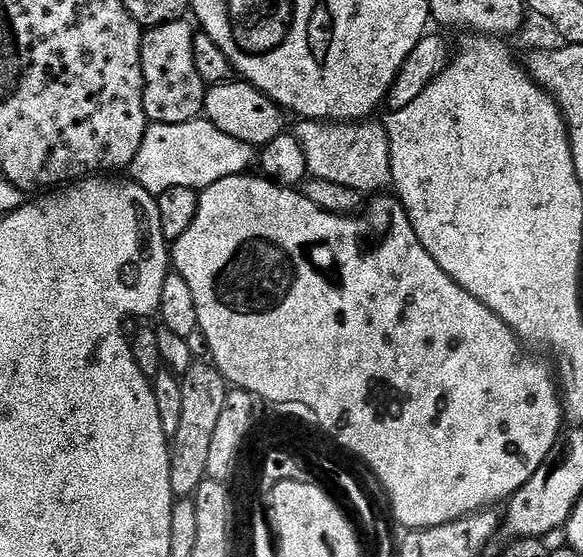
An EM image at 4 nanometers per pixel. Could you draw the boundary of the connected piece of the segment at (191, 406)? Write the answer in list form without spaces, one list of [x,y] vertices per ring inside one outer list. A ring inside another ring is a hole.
[[[193,363],[180,377],[182,387],[182,419],[178,422],[178,431],[170,438],[170,487],[177,498],[192,497],[197,487],[208,477],[206,462],[210,455],[210,442],[222,415],[222,406],[226,403],[226,395],[230,388],[229,382],[224,380],[215,364],[200,365]]]

